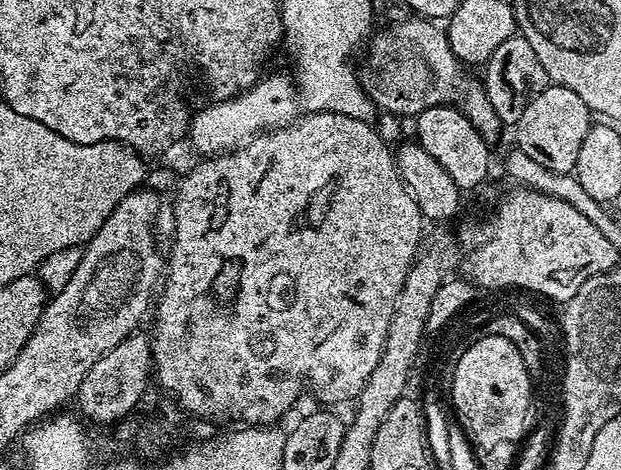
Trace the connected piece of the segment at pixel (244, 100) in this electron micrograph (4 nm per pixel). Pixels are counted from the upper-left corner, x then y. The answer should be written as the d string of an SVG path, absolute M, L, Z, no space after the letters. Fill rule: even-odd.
M264 75L246 92L230 100L208 103L200 107L191 117L189 141L203 158L222 156L224 152L232 152L240 144L258 136L261 130L284 128L300 115L301 104L297 99L297 88L292 77Z

